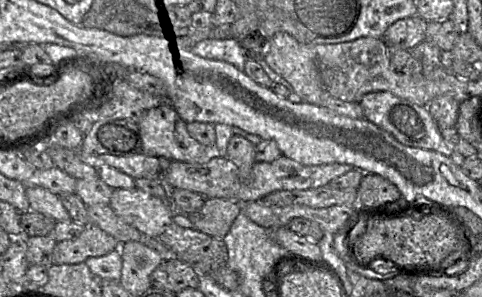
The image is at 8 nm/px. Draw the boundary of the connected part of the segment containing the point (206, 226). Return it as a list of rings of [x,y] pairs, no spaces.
[[[209,198],[196,212],[187,214],[194,229],[223,239],[241,211],[241,204],[232,200]]]

